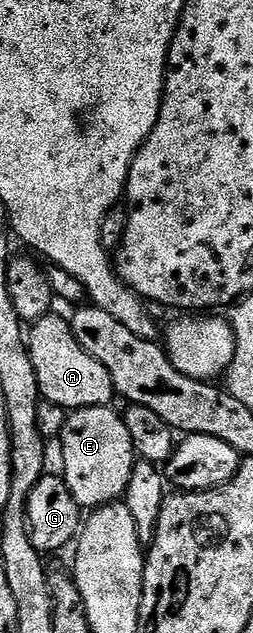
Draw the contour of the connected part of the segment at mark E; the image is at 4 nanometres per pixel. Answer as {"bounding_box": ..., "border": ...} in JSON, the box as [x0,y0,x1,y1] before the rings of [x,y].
{"bounding_box":[61,405,137,511],"border":[[[94,405],[88,409],[68,412],[63,428],[61,476],[83,511],[100,509],[103,505],[118,502],[129,487],[130,475],[137,462],[129,427],[125,427],[122,416],[113,410],[111,407]]]}

